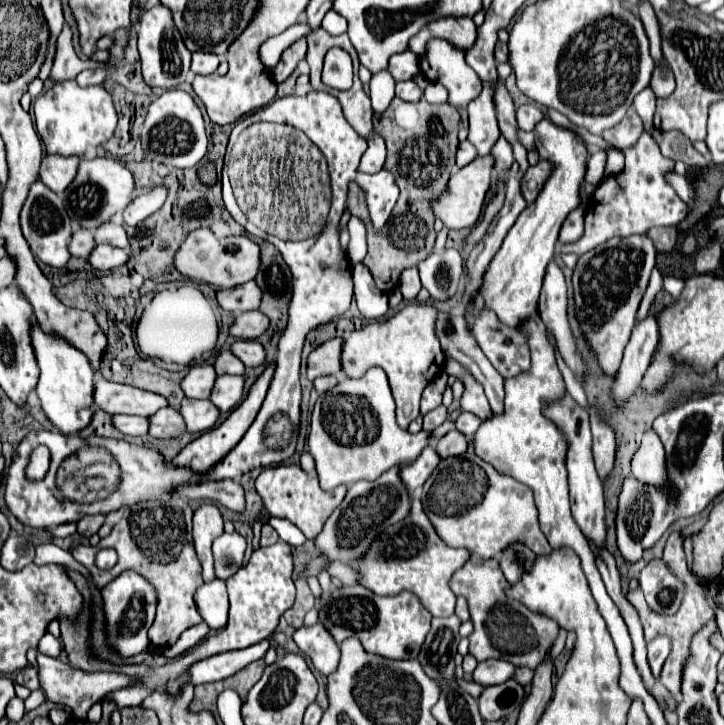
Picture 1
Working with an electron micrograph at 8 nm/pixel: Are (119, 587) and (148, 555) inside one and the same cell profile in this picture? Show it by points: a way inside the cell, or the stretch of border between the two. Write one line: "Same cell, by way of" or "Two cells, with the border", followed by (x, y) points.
Two cells, with the border (101, 591), (114, 578), (128, 570), (140, 573), (140, 576), (143, 576), (155, 588), (157, 596), (155, 620), (147, 633), (150, 644)

